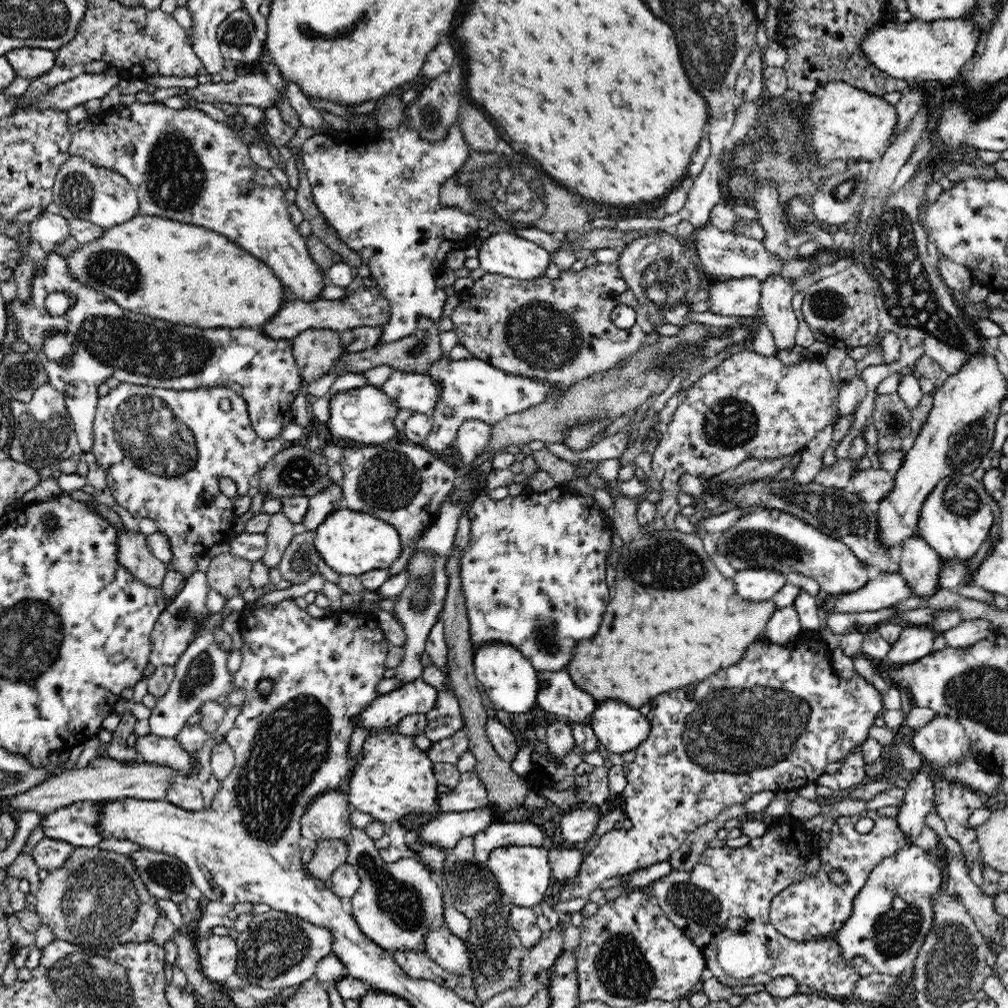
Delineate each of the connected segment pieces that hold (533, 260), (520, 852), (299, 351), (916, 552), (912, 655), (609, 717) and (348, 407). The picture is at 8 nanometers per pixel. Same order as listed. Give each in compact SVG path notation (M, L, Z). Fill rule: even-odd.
M499 232L490 235L485 241L477 241L480 267L486 273L514 278L520 281L534 281L547 274L548 264L552 262L550 252L538 243L518 236L515 233Z
M546 845L543 846L500 846L490 852L488 856L487 865L492 871L492 875L502 891L504 891L513 905L522 906L524 908L533 909L534 906L537 906L544 900L548 888L550 888L550 873L551 873L551 864L549 863L548 851Z
M308 328L293 338L292 354L306 382L326 376L341 356L340 332L331 328Z
M918 535L903 541L900 573L914 598L932 598L940 590L939 554Z
M929 626L908 627L903 630L883 662L892 666L913 664L933 652L935 638L936 632Z
M621 701L598 703L590 716L590 726L609 753L623 755L636 750L650 734L650 721L638 709Z
M366 384L360 388L338 392L330 396L330 420L327 422L332 443L351 446L377 445L386 441L398 440L395 419L398 405L388 399L382 389Z

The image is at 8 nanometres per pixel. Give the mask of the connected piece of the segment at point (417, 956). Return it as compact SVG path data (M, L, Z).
M396 950L392 951L392 955L402 970L412 978L428 979L452 990L462 980L462 976L450 974L426 952Z

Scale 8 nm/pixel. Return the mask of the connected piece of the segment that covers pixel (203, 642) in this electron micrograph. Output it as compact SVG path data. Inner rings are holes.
M208 615L198 626L196 638L180 656L175 665L175 678L168 692L157 700L148 719L149 727L156 736L174 738L188 724L186 720L204 706L204 702L219 702L225 699L233 686L234 676L228 667L229 652L221 650L214 640L213 630L220 624L220 615Z

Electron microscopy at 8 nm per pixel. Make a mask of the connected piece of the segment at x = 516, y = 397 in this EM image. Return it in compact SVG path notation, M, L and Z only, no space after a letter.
M438 358L432 362L426 373L442 387L440 398L430 413L433 420L432 430L424 441L431 450L444 450L453 446L462 422L480 420L494 426L508 415L528 410L546 400L556 400L564 393L558 391L558 387L554 389L546 381L506 374L489 362L474 358L457 361Z

